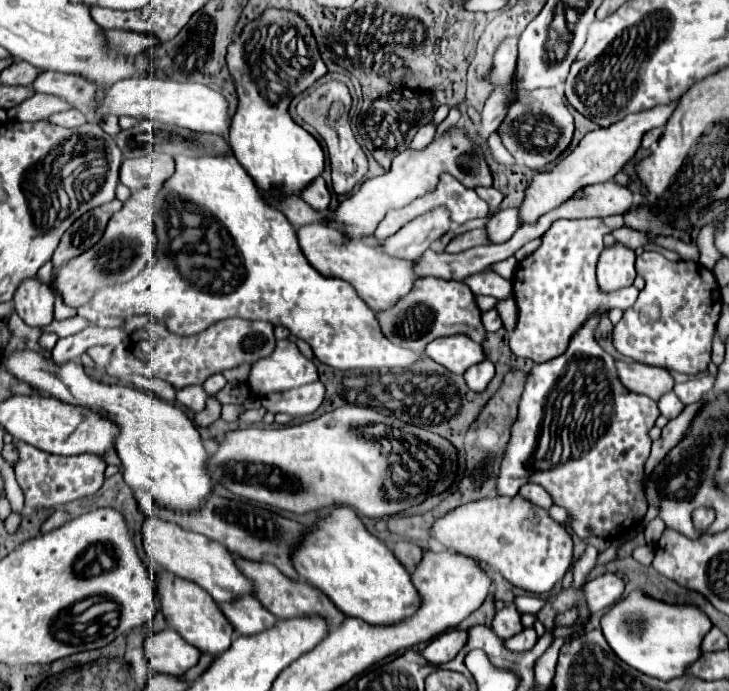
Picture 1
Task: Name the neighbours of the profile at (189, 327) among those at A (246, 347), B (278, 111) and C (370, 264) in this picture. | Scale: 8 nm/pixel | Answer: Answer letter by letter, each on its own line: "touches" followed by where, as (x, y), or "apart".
A: touches (214, 323)
B: touches (245, 170)
C: touches (332, 276)

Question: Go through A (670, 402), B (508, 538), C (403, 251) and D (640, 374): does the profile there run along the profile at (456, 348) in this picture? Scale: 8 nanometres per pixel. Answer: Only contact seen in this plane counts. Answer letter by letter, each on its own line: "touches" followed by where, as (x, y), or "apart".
A: apart
B: apart
C: apart
D: apart

